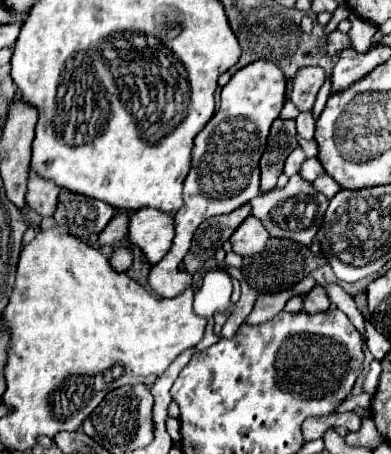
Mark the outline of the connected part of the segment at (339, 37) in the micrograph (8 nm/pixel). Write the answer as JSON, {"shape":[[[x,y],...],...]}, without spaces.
{"shape":[[[339,30],[331,32],[329,38],[327,38],[327,56],[333,56],[333,54],[339,54],[341,50],[345,48],[353,48],[351,46],[351,38]]]}

